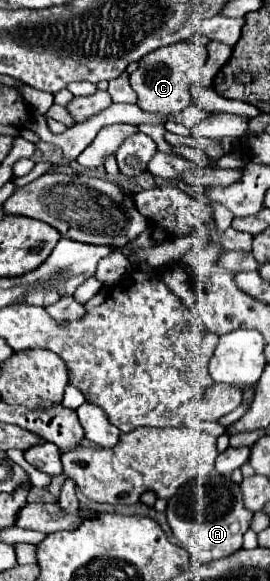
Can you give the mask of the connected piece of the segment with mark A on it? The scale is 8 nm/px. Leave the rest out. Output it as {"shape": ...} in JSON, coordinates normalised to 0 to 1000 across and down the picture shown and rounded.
{"shape":[[[789,812],[759,826],[678,833],[648,854],[619,861],[619,902],[656,933],[700,950],[707,964],[767,971],[804,960],[856,957],[900,940],[900,919],[922,912],[937,881],[907,874],[885,833],[848,819]]]}

